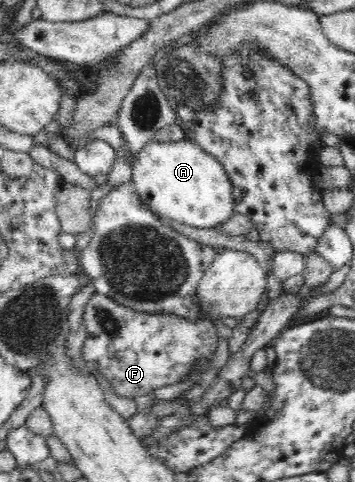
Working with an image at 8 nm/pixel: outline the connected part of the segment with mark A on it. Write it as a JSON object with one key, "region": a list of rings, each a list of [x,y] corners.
{"region":[[[190,140],[149,142],[132,162],[133,188],[162,218],[195,228],[217,228],[235,213],[234,188],[225,167]]]}

